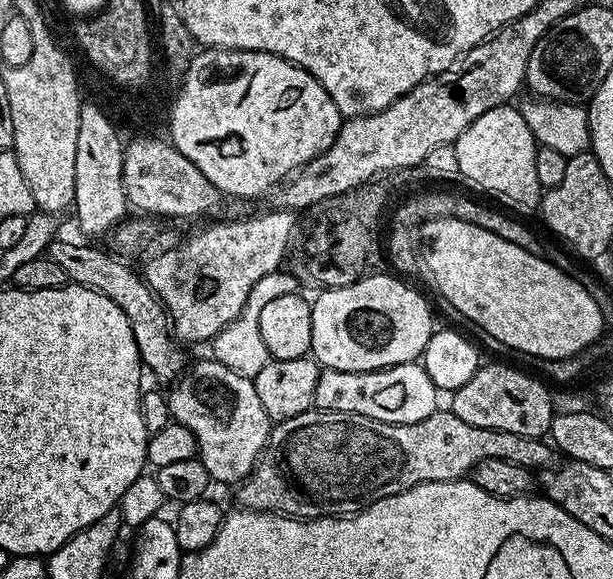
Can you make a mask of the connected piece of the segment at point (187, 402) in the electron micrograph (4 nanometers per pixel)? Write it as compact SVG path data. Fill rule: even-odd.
M212 359L201 361L197 366L186 368L178 376L173 390L168 390L170 418L176 424L186 425L197 441L197 453L207 467L210 478L217 481L240 483L257 466L257 457L269 441L271 422L250 378L235 375Z

